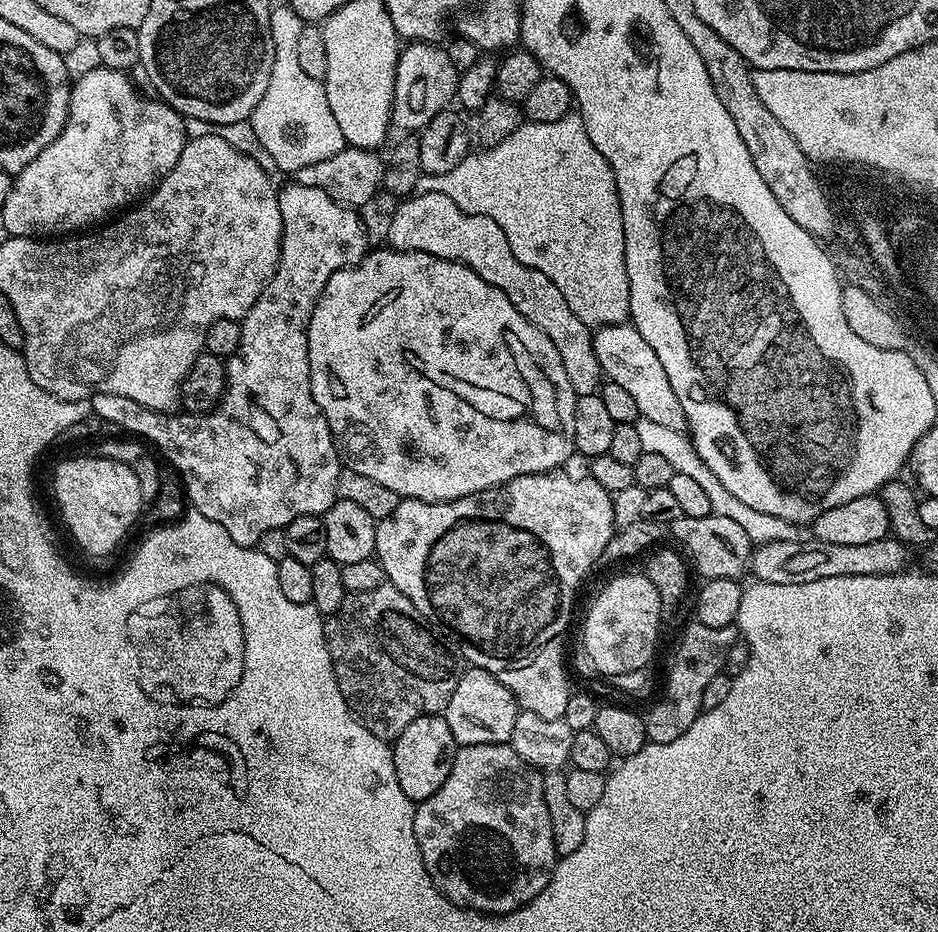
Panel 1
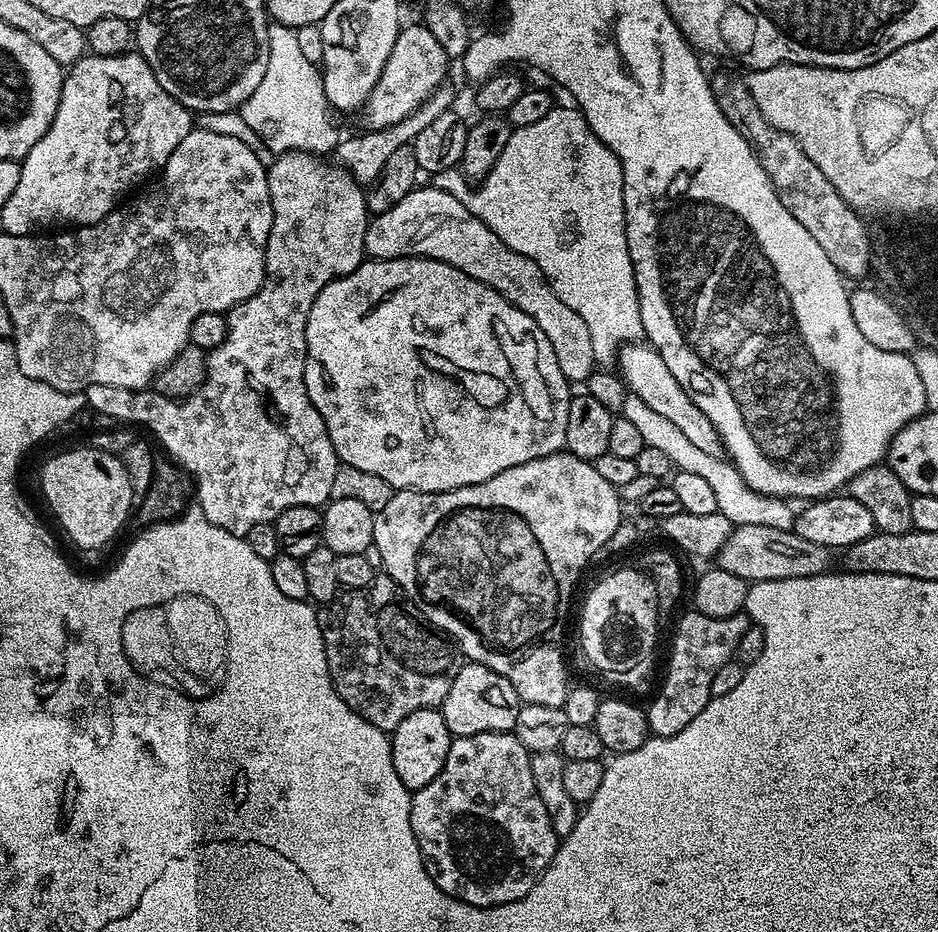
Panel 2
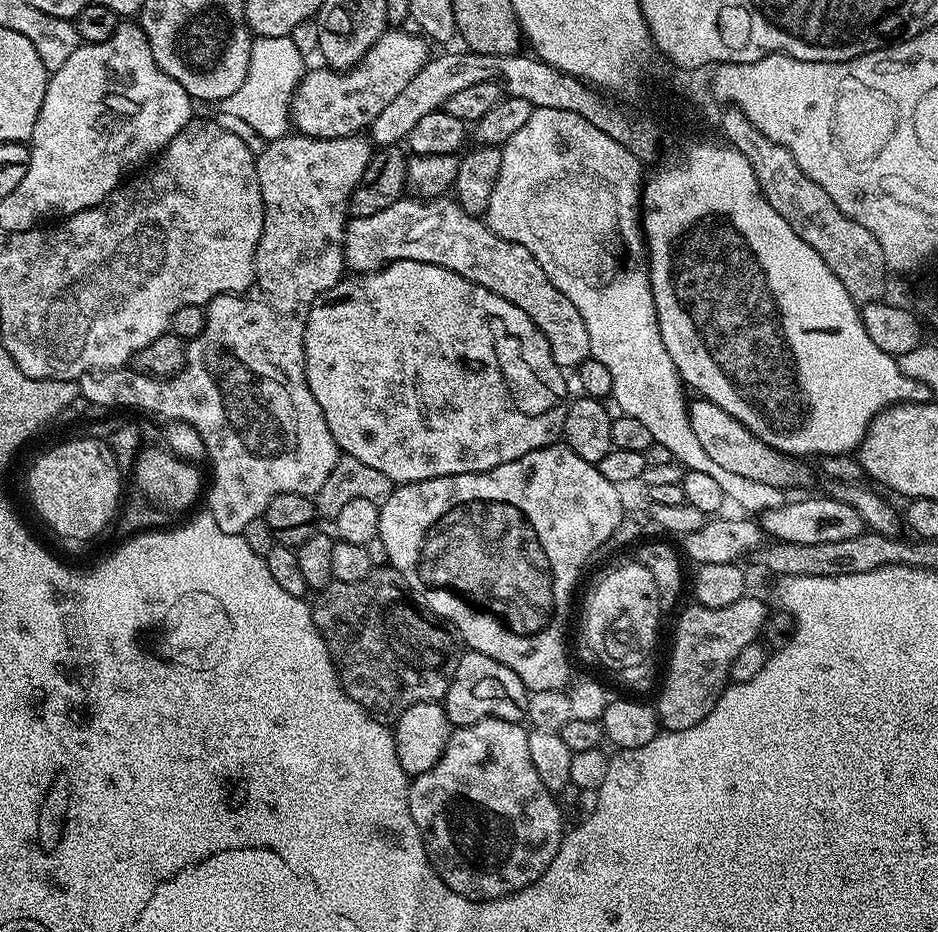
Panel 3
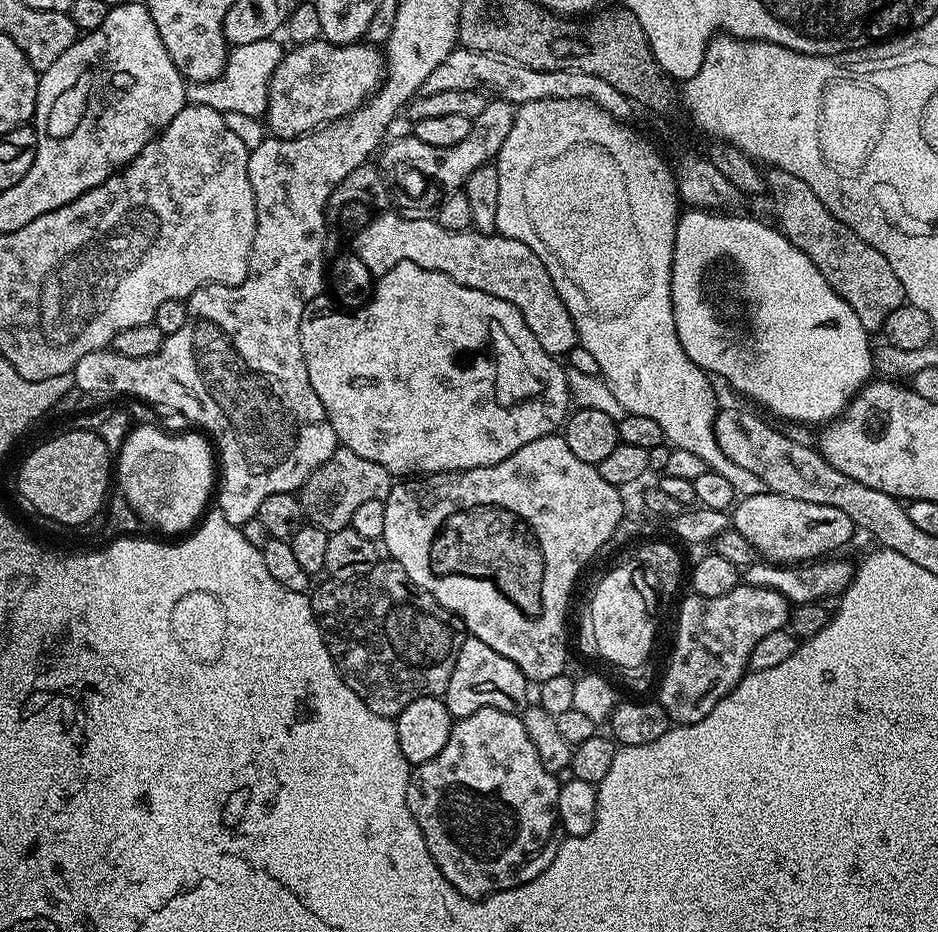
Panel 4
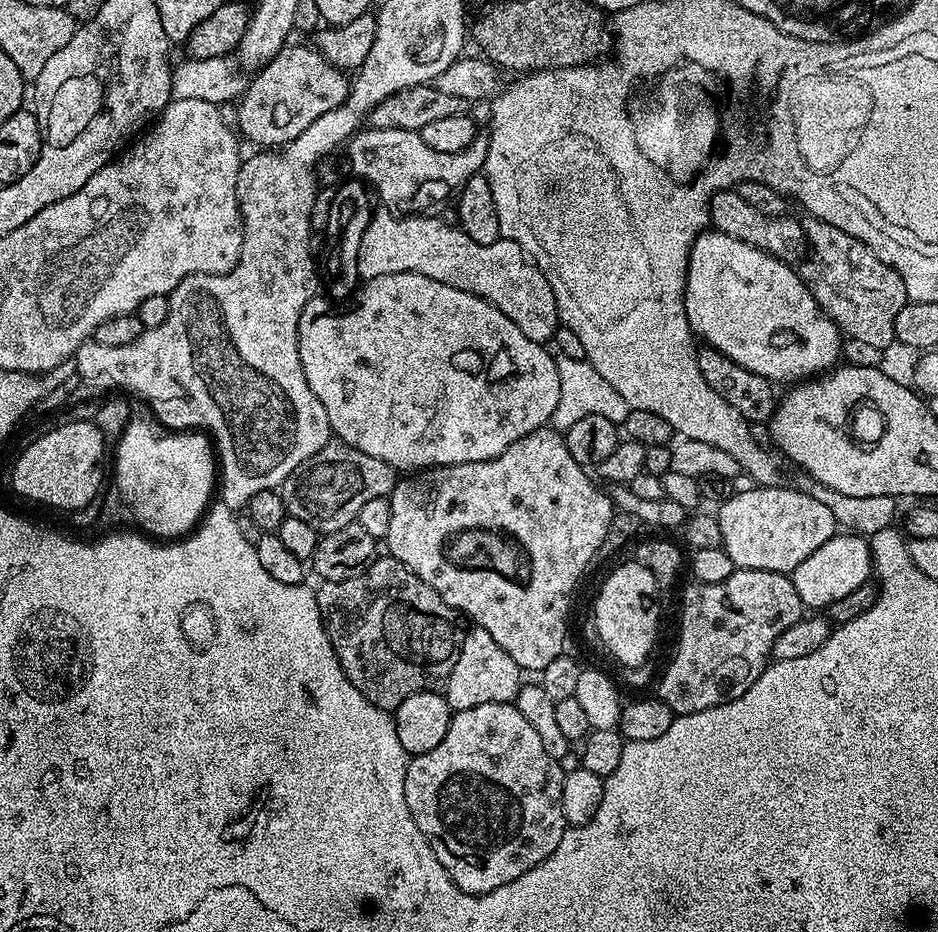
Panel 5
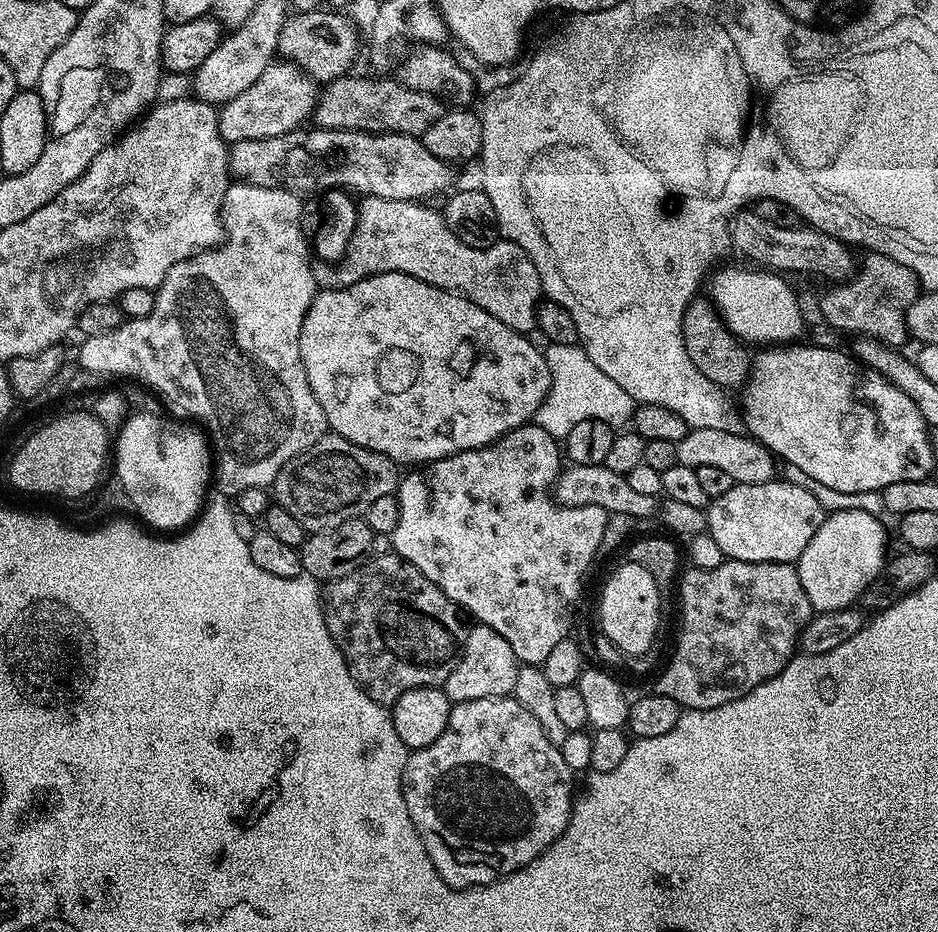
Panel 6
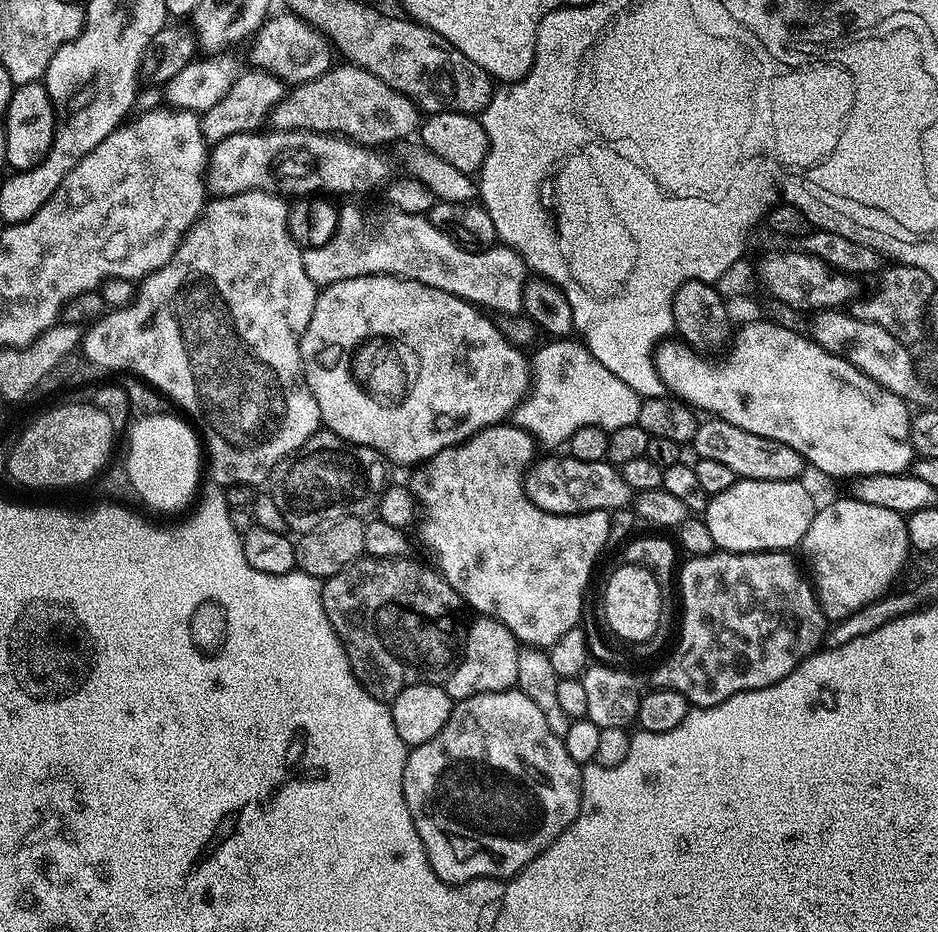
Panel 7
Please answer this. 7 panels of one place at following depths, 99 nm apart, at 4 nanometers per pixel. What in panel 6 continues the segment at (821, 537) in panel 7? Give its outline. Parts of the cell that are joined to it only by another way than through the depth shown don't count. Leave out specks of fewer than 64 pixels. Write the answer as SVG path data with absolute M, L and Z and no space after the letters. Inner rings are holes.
M840 508L837 512L829 511L825 515L824 520L818 526L818 530L814 534L814 538L810 538L810 542L806 545L806 550L802 550L802 554L796 561L794 561L794 567L798 578L802 582L802 590L806 590L806 598L810 598L810 606L816 612L841 612L843 608L853 607L857 603L856 599L875 582L881 579L882 573L885 571L886 565L886 555L884 556L884 551L888 548L888 536L884 533L884 528L880 525L880 520L876 516L871 516L868 512L863 512L860 508Z

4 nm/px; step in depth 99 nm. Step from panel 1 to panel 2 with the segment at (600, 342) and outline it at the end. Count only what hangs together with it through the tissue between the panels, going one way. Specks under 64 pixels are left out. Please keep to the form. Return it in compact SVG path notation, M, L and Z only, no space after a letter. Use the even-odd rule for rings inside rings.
M644 342L626 344L618 353L619 364L618 375L624 379L631 395L642 398L642 402L646 402L650 410L662 414L662 418L666 418L673 426L678 426L678 430L682 430L682 434L686 434L686 438L690 438L690 442L694 442L694 446L698 446L702 454L710 454L714 457L721 455L722 445L718 430L714 430L710 418L706 418L706 414L702 414L702 410L694 406L690 394L686 394L686 390L678 386L678 378L674 378L674 374L666 370L666 362L662 362L655 348Z

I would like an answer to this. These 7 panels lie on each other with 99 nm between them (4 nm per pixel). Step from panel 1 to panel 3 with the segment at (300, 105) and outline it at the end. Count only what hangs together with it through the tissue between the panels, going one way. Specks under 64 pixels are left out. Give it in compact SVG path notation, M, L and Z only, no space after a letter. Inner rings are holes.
M257 36L252 41L250 50L250 66L246 70L246 78L230 98L219 101L218 108L221 108L232 120L241 120L250 131L256 136L261 136L261 141L267 142L277 140L290 132L290 113L292 111L292 95L296 93L296 87L306 71L306 57L298 52L290 36L282 38L266 38Z

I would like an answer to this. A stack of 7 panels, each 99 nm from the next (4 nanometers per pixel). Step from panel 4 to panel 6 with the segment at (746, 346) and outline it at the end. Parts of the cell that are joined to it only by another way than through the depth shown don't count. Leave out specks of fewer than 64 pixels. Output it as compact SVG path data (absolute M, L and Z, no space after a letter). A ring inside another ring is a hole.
M752 266L744 267L748 268L717 267L710 276L710 281L712 280L710 300L715 305L715 309L719 312L725 326L737 340L748 346L751 346L750 344L783 346L799 341L803 337L800 335L804 332L804 312L800 309L800 300L796 297L795 290L784 281L787 279L771 270L757 270Z

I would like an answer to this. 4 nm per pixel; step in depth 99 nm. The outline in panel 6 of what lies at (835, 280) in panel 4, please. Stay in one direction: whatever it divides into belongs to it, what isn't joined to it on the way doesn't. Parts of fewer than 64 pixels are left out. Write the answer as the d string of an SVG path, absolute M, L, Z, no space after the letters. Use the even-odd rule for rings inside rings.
M868 252L865 257L865 260L859 261L856 274L851 280L829 287L832 289L820 300L820 312L824 315L825 322L832 328L841 328L844 332L856 332L852 334L879 340L880 343L887 344L890 348L903 349L903 344L909 343L910 340L906 326L906 314L908 307L916 301L922 291L920 281L909 268L902 266L902 262L894 262L894 258L890 258L886 254Z

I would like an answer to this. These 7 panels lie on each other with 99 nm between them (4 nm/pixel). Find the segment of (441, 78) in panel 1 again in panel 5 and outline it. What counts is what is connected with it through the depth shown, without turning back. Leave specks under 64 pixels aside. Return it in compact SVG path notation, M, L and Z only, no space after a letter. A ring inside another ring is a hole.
M294 44L282 49L276 57L268 61L263 68L253 75L256 76L253 80L251 77L247 81L244 95L239 97L238 103L235 105L235 107L237 106L237 125L235 124L235 127L238 129L239 135L245 141L248 139L252 144L260 144L256 146L283 146L289 144L291 140L298 138L298 134L302 134L306 130L306 126L310 126L310 122L322 118L322 114L326 114L331 108L337 108L348 96L350 80L349 77L344 77L347 75L341 69L333 68L316 51L315 47L303 48L300 44Z

